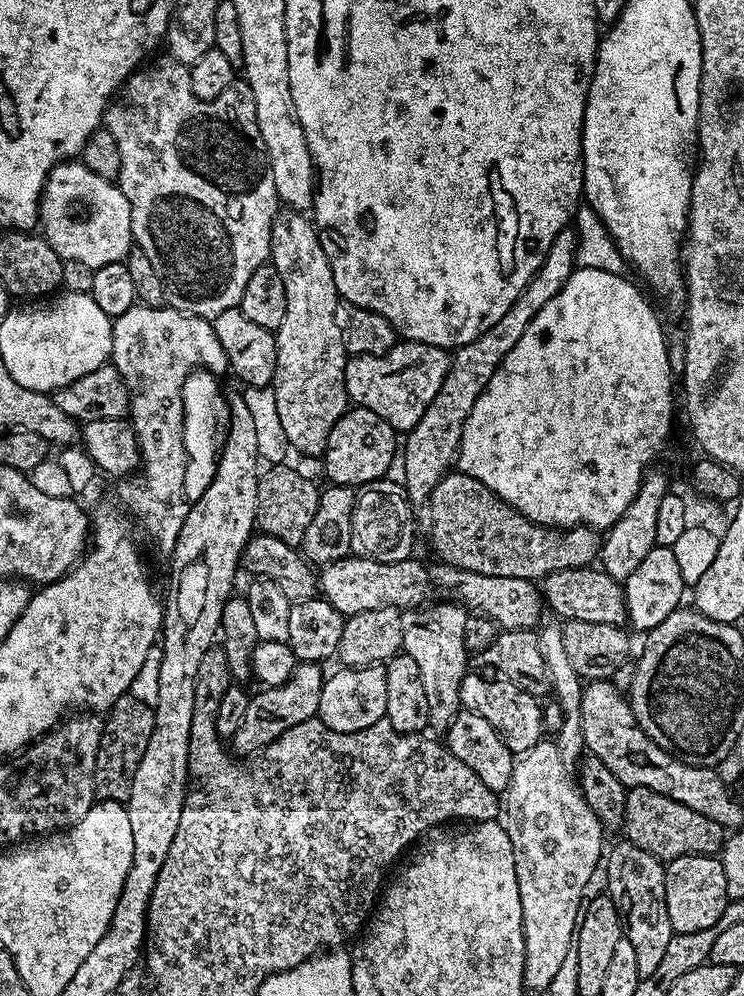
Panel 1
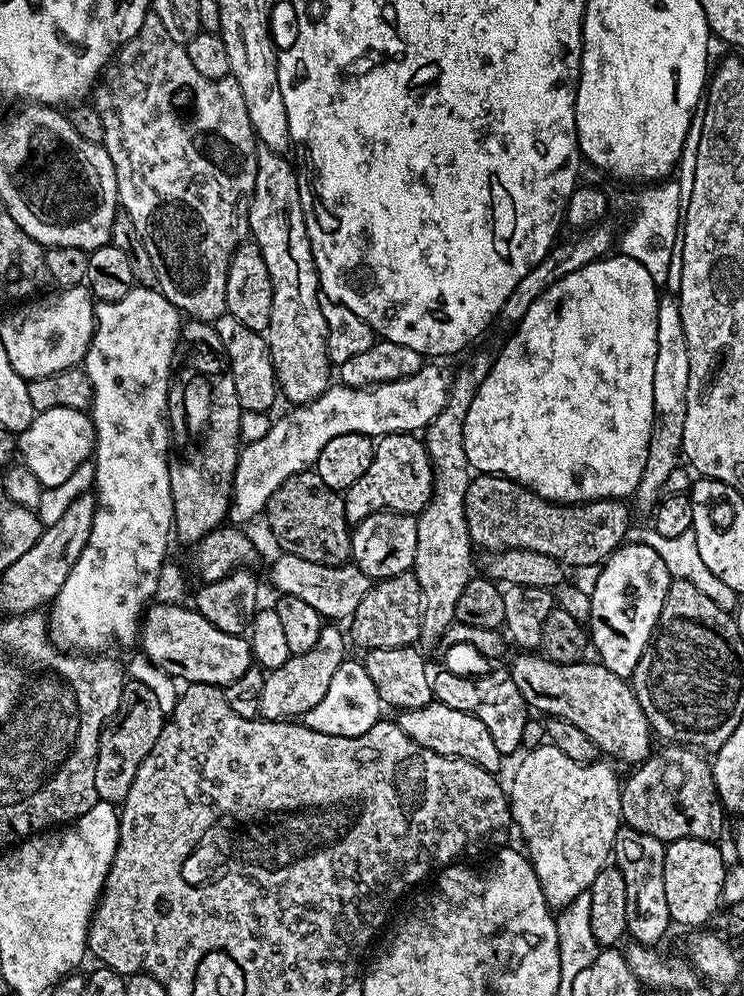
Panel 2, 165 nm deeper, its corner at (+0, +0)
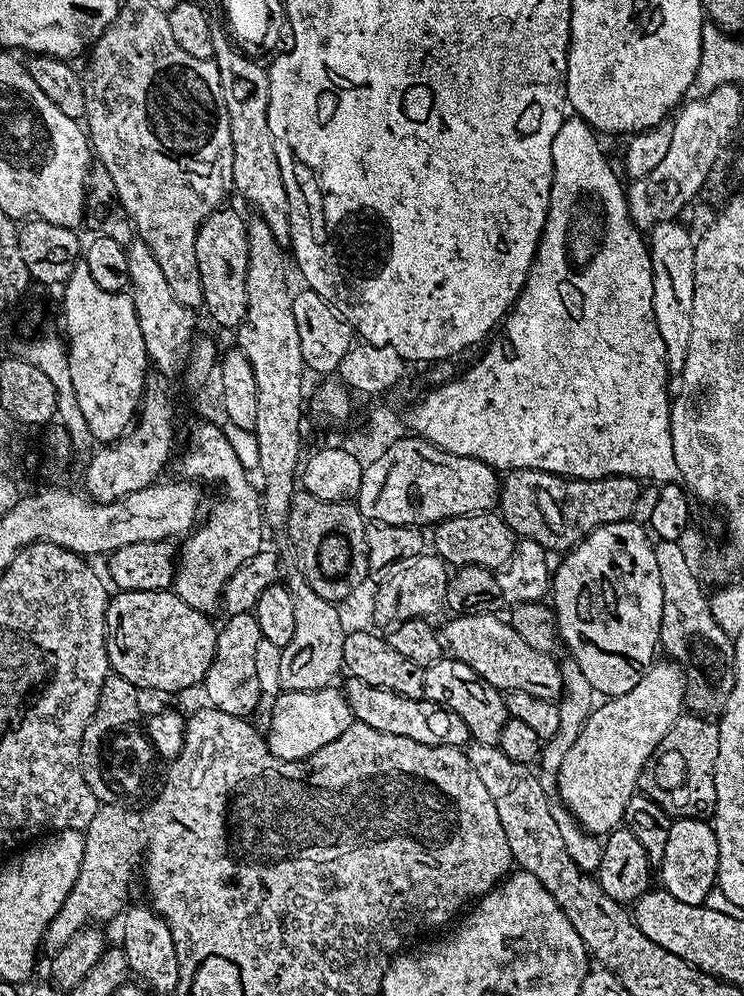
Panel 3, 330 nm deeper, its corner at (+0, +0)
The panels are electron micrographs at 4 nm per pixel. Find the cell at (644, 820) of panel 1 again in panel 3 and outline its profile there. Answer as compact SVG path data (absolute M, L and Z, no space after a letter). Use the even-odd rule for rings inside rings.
M682 714L672 723L672 729L662 738L660 745L654 750L654 754L646 762L646 766L640 775L640 782L638 785L639 791L643 795L649 796L654 802L658 802L658 806L662 806L662 810L666 810L669 816L673 818L708 818L716 811L716 791L714 790L714 766L718 758L718 738L720 737L720 725L713 722L711 719L697 716L695 714Z

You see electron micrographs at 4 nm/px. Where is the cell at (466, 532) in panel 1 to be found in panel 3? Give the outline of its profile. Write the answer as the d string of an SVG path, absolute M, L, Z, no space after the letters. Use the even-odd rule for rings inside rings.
M514 468L501 479L498 515L517 537L533 540L544 549L564 554L596 528L631 520L641 487L641 481L633 476L574 480L570 476L555 476L533 468Z

